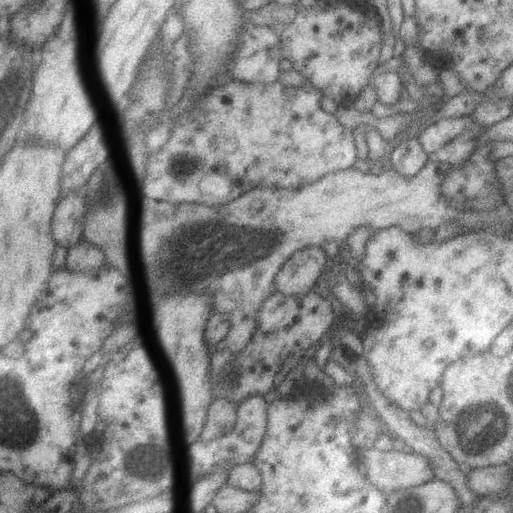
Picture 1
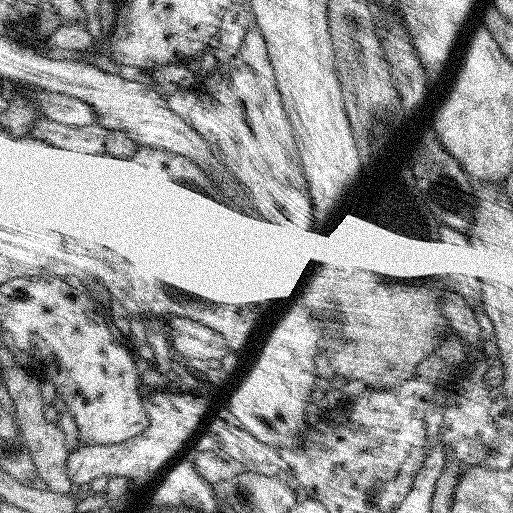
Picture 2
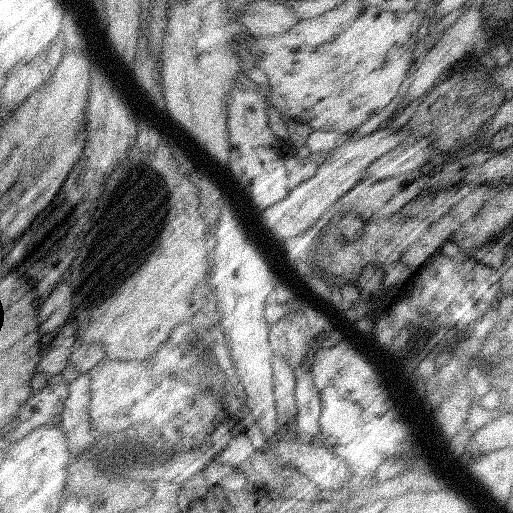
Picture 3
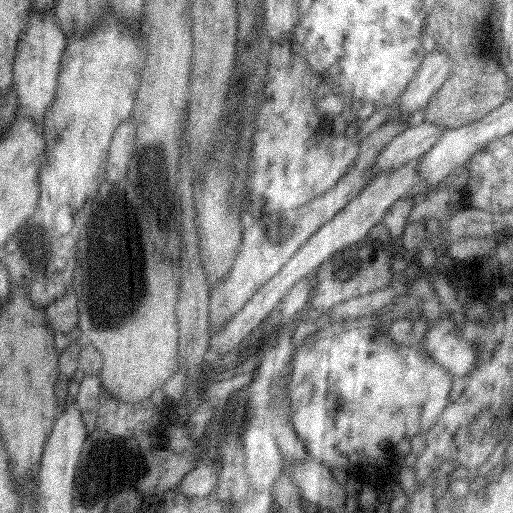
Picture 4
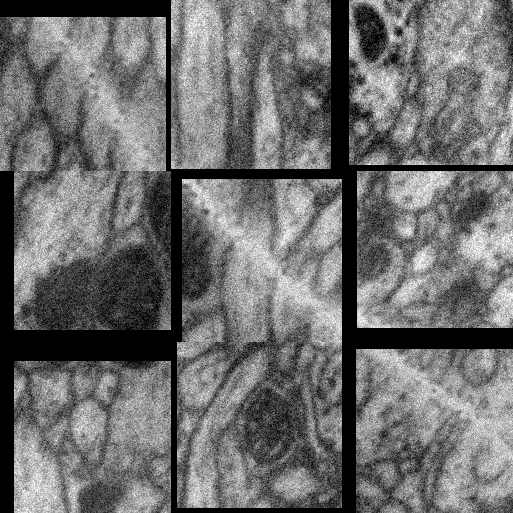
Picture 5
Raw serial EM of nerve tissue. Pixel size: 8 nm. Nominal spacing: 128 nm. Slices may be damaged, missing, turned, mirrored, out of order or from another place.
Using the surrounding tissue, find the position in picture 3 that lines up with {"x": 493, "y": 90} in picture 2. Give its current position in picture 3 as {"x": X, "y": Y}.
{"x": 52, "y": 96}

